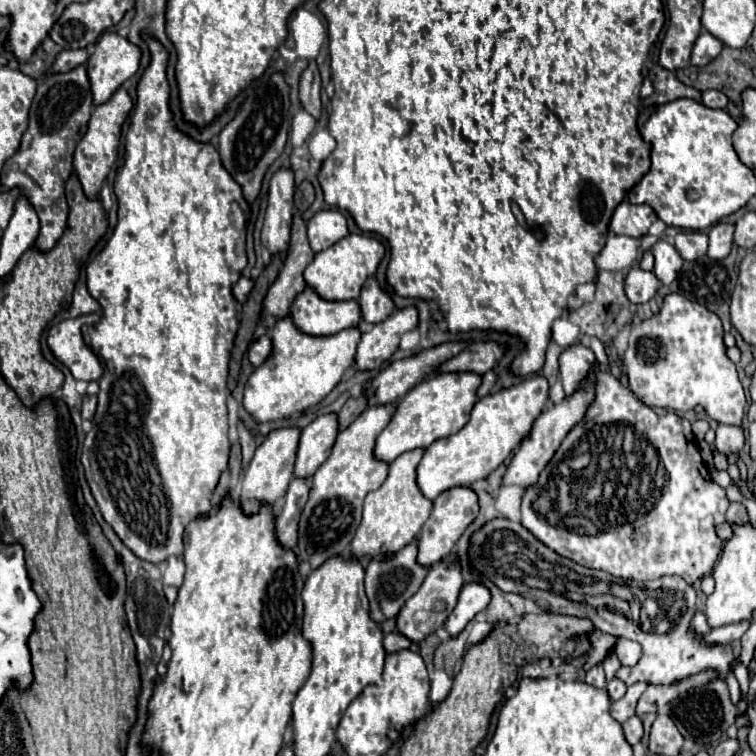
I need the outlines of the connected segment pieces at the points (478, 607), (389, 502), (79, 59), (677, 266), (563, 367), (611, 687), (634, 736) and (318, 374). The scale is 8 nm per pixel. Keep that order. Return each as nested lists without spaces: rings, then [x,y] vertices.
[[[467,582],[461,588],[455,610],[447,618],[449,634],[457,636],[477,612],[481,612],[489,606],[489,602],[491,602],[491,592],[487,586],[483,586],[481,582]]]
[[[415,448],[397,456],[391,462],[391,472],[387,480],[381,484],[381,488],[367,494],[363,506],[363,520],[351,542],[353,556],[365,558],[367,554],[371,554],[375,558],[381,558],[385,550],[397,552],[419,534],[423,522],[429,518],[433,510],[433,502],[425,498],[417,486],[417,464],[421,462],[423,454],[425,448]]]
[[[79,48],[79,50],[63,50],[57,60],[55,60],[55,72],[67,72],[73,70],[81,64],[87,62],[87,50]]]
[[[657,240],[657,244],[651,248],[653,256],[655,256],[655,268],[653,274],[667,286],[675,280],[675,274],[681,270],[683,266],[683,258],[679,256],[679,252],[667,242],[667,240]]]
[[[571,344],[559,356],[559,372],[565,394],[571,394],[579,382],[587,376],[591,362],[595,362],[595,354],[585,344]]]
[[[613,678],[609,684],[607,684],[607,692],[609,692],[609,698],[611,698],[611,702],[615,702],[615,700],[623,698],[625,690],[627,690],[627,686],[625,686],[623,682],[615,680],[615,678]]]
[[[631,716],[631,718],[623,724],[623,732],[625,732],[625,740],[627,740],[631,746],[635,746],[635,744],[641,742],[641,738],[643,738],[643,724],[641,724],[641,720],[639,720],[637,716]]]
[[[291,316],[279,318],[275,328],[271,330],[273,352],[263,362],[263,366],[255,368],[245,386],[245,410],[257,422],[271,422],[291,416],[293,412],[303,412],[315,404],[319,404],[343,378],[343,374],[355,364],[357,344],[361,340],[361,330],[357,326],[341,330],[331,336],[311,336],[301,332]]]

